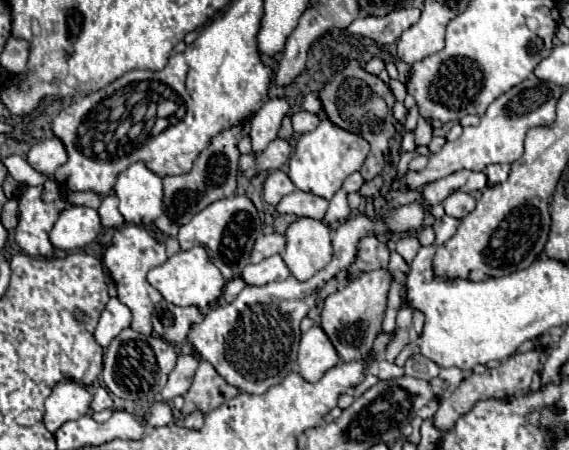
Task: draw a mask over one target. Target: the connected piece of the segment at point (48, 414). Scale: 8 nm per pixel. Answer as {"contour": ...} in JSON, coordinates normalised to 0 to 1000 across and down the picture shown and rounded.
{"contour":[[[111,840],[107,849],[100,849],[90,880],[79,889],[76,938],[83,956],[97,960],[107,942],[149,924],[156,916],[160,884],[160,862],[149,853],[139,853],[125,840]]]}

